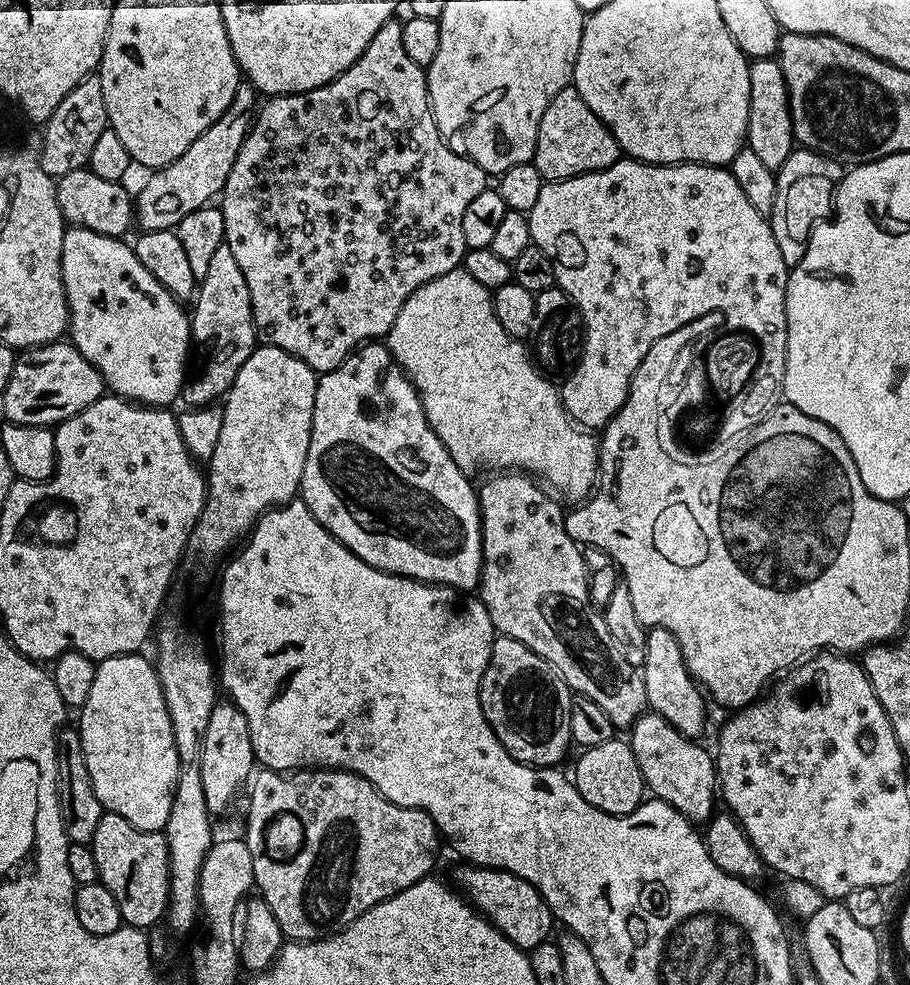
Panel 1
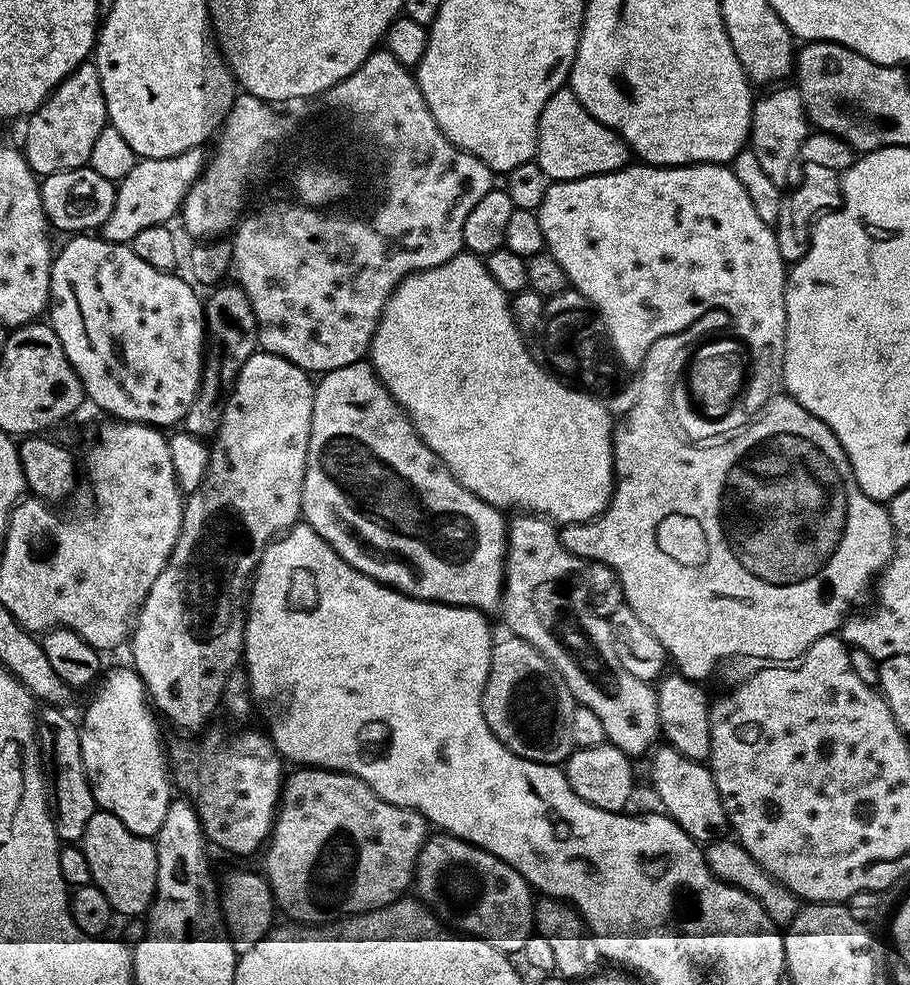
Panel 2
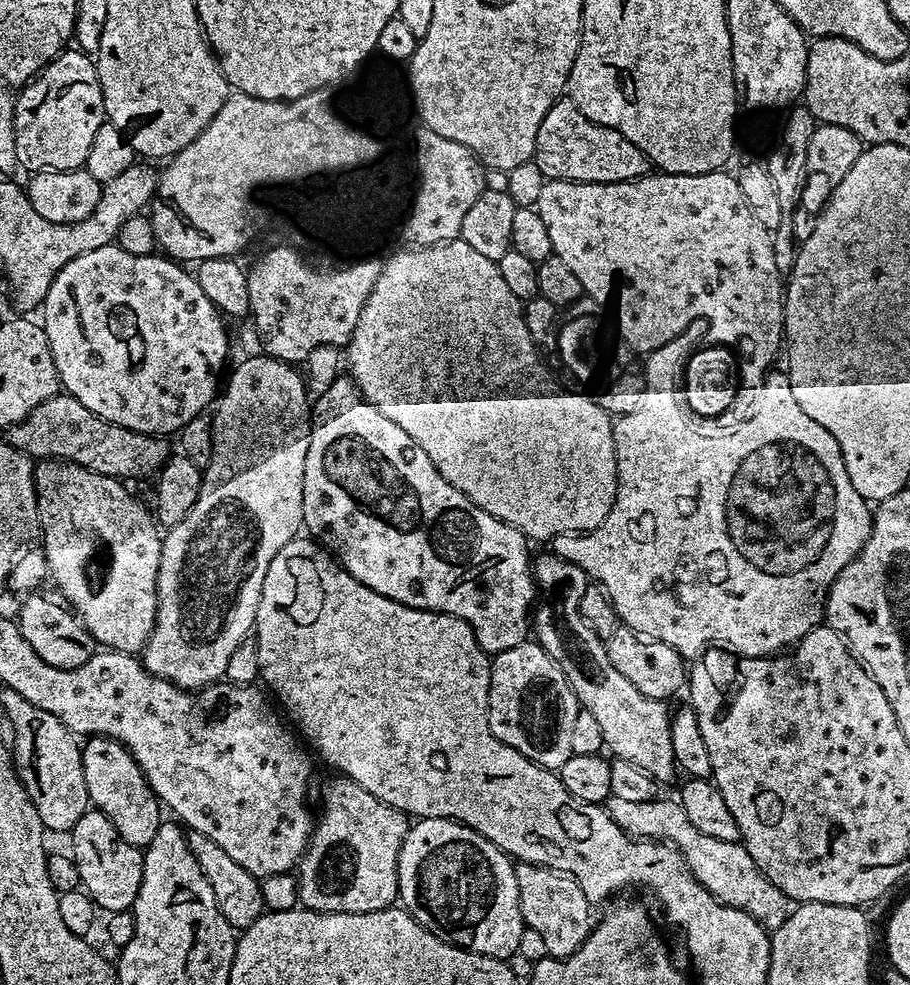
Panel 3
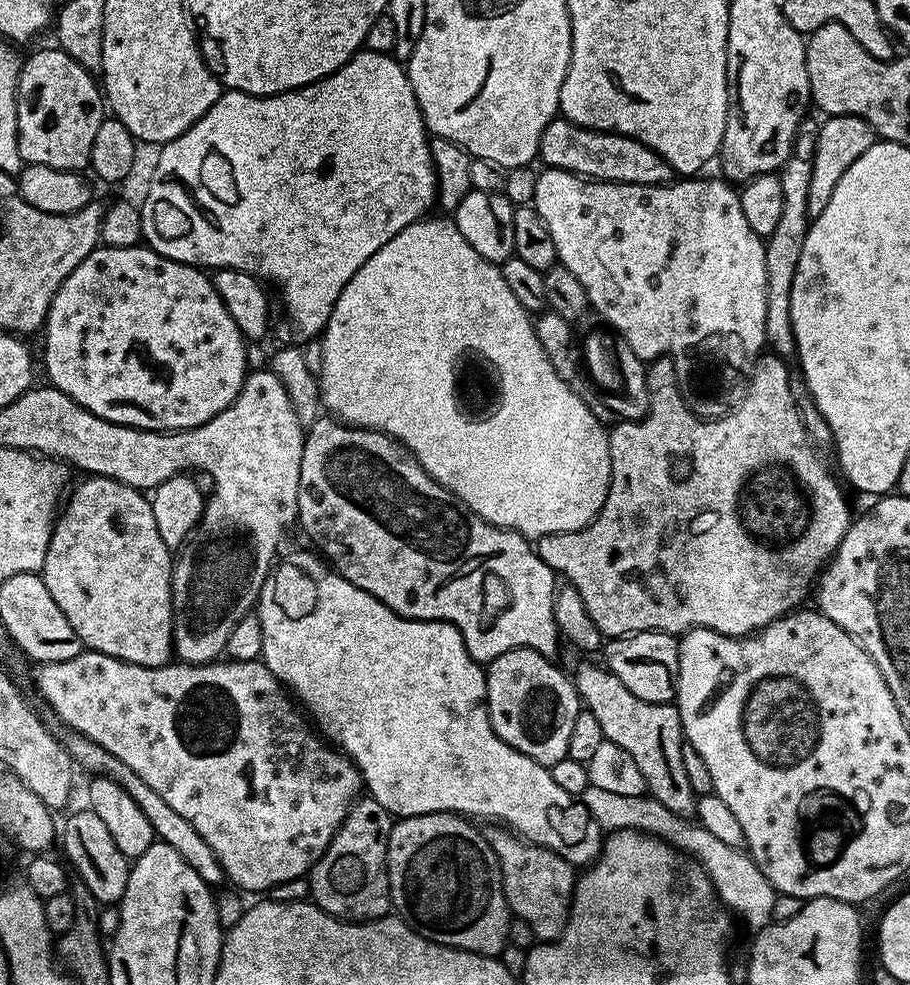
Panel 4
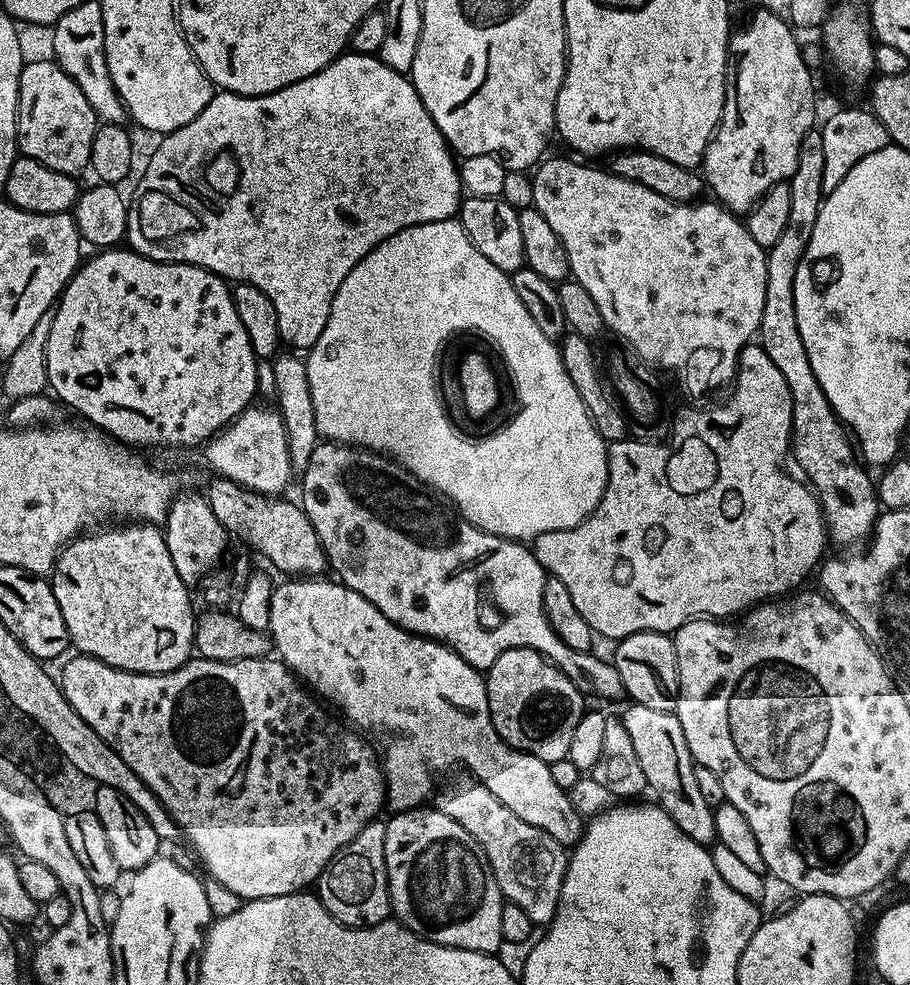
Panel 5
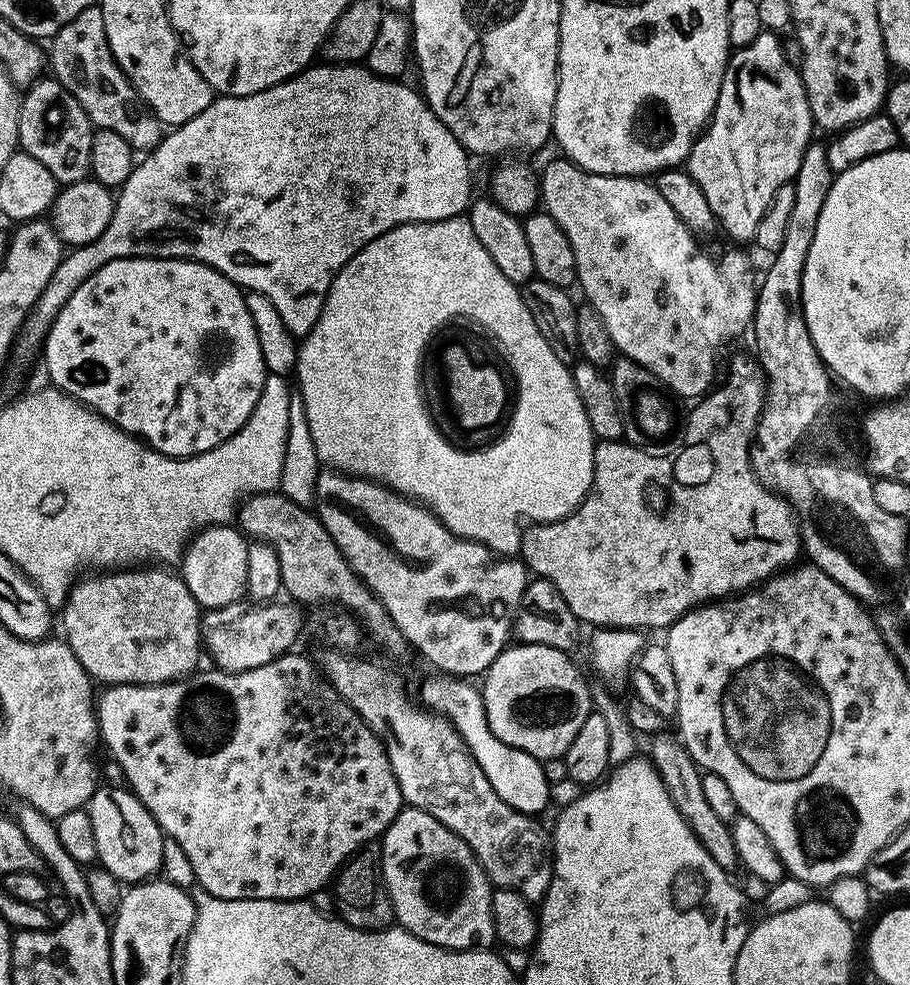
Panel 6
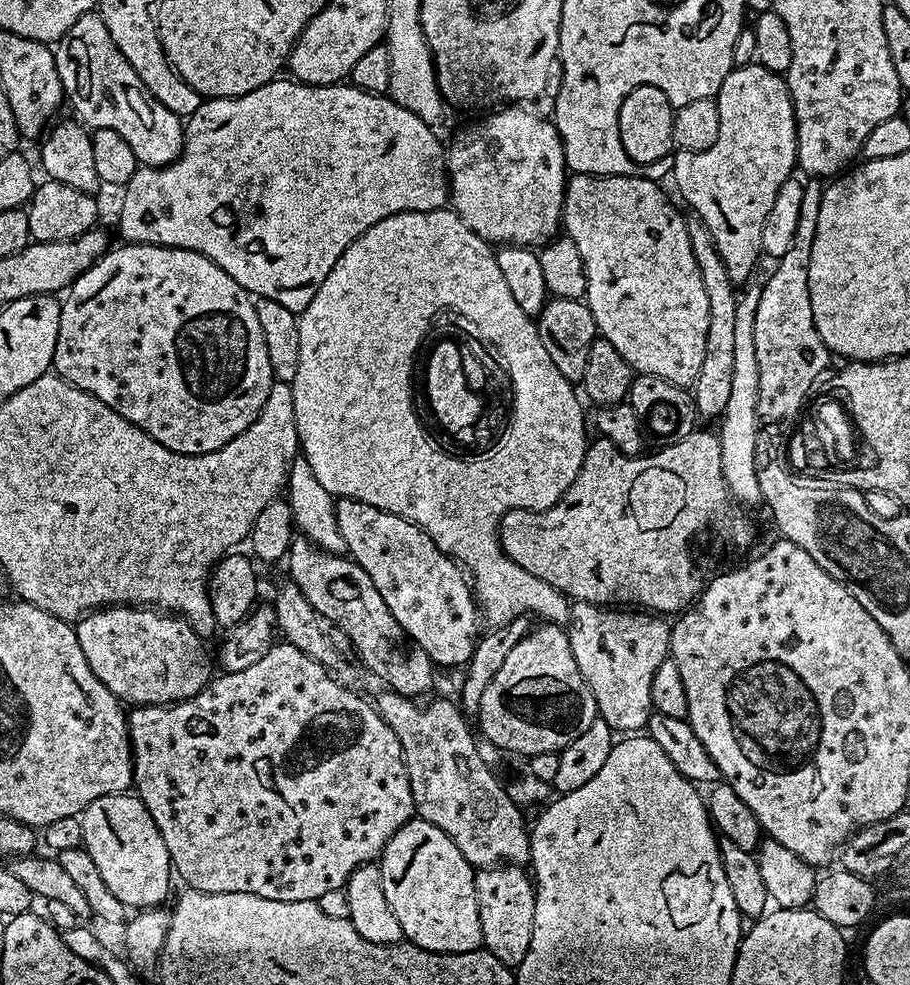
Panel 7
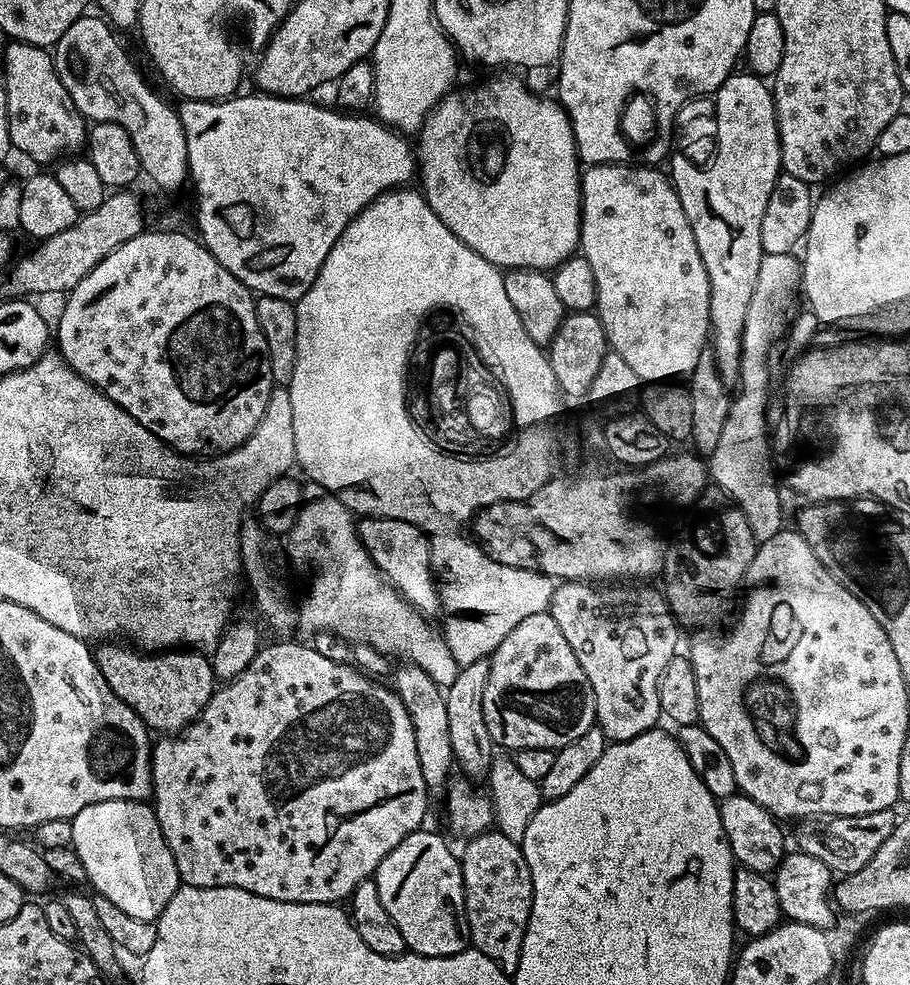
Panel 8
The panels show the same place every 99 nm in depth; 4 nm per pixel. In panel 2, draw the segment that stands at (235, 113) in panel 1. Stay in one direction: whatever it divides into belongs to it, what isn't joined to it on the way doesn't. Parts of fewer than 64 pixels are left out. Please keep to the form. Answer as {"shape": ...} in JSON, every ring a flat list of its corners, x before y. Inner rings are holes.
{"shape":[[203,147,191,148,174,158,137,159,134,170,126,174,116,184,114,210,110,210,110,218,106,218,102,229,103,239,115,244,131,245,134,234,147,230,149,226,168,224,171,216,181,211,190,186,204,171,206,152]]}

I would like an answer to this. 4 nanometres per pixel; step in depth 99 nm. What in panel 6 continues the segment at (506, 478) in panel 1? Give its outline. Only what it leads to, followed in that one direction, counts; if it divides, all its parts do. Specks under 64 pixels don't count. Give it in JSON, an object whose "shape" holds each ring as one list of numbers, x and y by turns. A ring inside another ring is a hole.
{"shape":[[657,735,653,739,657,740,653,742,652,753,650,753,652,764,658,770,674,806,678,806,678,814,682,814,682,818,686,818,686,822,694,830,698,842,702,842,706,854,710,854,710,858,714,858,714,862,718,862,718,866,722,866,725,872,735,873,734,870,739,869,741,865,738,850,734,850,731,827,725,820,718,818,718,814,714,814,713,808,706,803,700,781,701,769,697,768,696,763,688,757,688,752,683,744,680,743,679,739,672,737,671,740,670,737,664,735]]}

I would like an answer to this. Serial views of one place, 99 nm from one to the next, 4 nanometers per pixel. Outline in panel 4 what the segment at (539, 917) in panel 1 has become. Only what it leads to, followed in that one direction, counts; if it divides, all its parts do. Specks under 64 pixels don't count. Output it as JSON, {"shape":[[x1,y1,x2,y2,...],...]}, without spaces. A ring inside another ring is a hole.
{"shape":[[435,812,434,814,422,814,421,816,405,816,397,819,393,823,388,835,388,891,390,893,390,904,396,908,401,917,411,927,415,928,420,935,428,940,433,940,435,944,445,944,451,948,461,948,464,952,477,952,480,956,491,956,493,958,501,955,500,951,509,947,508,925,510,923,510,909,508,899,504,893,504,879,498,858,494,850,488,844,488,837,483,831,479,832,475,828,475,823,469,822,465,817,454,812]]}

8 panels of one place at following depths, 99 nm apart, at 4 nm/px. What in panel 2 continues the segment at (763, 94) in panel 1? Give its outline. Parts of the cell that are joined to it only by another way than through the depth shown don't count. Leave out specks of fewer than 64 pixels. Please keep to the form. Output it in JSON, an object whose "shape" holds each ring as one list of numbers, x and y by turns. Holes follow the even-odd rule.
{"shape":[[784,82,767,89,765,96,757,95,752,105,752,131,750,150,758,158,762,171,771,178,774,186,783,189,788,179,793,179,800,164,802,142,810,134,808,111,802,102,799,87]]}

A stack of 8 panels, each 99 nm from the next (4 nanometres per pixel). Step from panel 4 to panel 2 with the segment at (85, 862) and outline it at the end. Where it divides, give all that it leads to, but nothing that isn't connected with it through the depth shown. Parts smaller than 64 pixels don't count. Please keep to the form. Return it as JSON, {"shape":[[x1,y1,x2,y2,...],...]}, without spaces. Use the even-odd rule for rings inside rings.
{"shape":[[97,810,90,822,86,822,86,830,78,846,86,854,92,883,102,890,102,894,106,894,113,913,123,918,144,916,152,907,152,899,156,897,158,850,155,839,134,834,126,830,126,826,122,826,114,814]]}

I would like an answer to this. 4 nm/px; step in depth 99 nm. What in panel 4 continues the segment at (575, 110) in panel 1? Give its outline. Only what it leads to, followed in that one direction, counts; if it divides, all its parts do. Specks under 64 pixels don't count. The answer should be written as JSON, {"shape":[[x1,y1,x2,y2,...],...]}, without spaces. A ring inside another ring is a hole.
{"shape":[[563,118,552,120,546,130,542,130,538,156,541,161,545,160,543,163,549,168,611,184,666,184,674,176,670,162,666,162,662,154,650,150,650,146,614,132,593,132]]}

